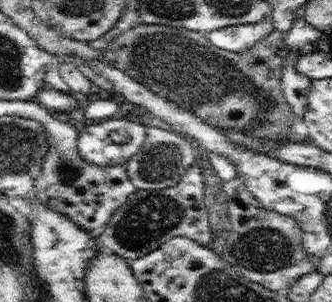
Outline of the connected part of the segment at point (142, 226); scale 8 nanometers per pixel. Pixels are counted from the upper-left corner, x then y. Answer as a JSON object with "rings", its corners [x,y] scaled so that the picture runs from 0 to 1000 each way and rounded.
{"rings":[[[566,556],[533,616],[494,629],[413,626],[364,672],[334,712],[319,752],[295,765],[313,828],[340,834],[392,874],[407,858],[476,825],[521,785],[563,785],[623,815],[639,798],[633,725],[608,662],[611,626],[599,570]]]}

